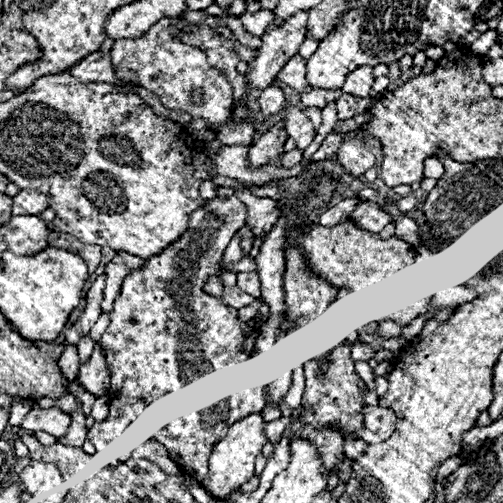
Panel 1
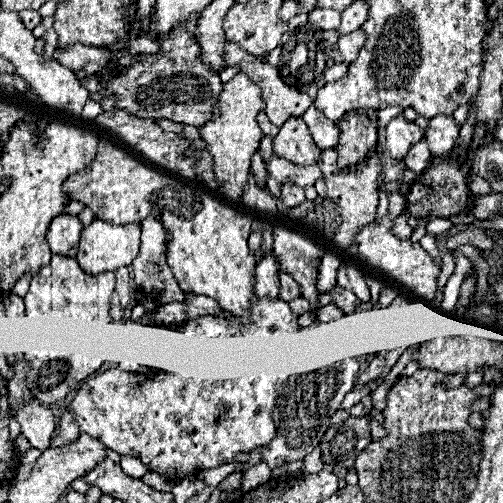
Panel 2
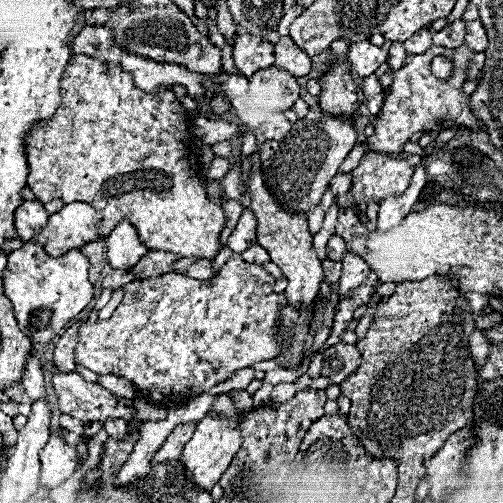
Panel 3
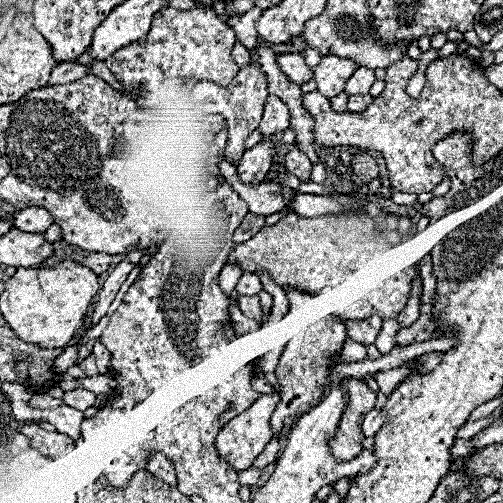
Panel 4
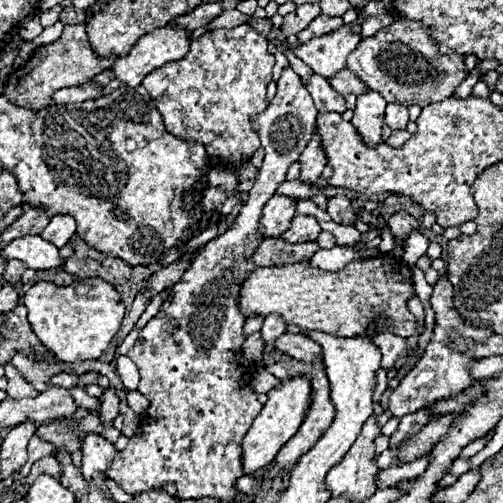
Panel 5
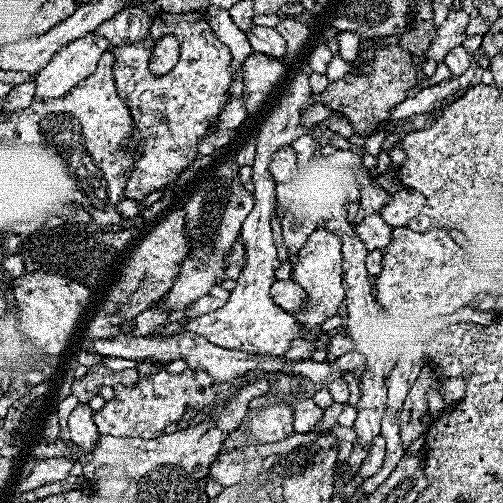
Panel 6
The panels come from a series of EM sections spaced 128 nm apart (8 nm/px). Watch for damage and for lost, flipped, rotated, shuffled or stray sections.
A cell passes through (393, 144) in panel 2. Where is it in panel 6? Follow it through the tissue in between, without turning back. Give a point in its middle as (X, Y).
(319, 59)

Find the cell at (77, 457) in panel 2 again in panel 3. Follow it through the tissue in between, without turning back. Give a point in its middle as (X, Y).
(22, 478)

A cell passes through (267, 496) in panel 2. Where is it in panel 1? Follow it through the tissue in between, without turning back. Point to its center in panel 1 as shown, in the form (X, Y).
(331, 444)

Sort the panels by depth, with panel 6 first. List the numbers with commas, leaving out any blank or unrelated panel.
6, 5, 4, 1, 3, 2

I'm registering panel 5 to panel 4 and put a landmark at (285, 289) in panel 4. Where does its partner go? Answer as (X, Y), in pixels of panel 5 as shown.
(311, 322)

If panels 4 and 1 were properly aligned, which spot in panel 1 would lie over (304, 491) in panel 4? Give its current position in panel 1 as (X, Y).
(307, 495)

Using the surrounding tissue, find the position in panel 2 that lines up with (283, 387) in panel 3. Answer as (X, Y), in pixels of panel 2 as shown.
(294, 468)

